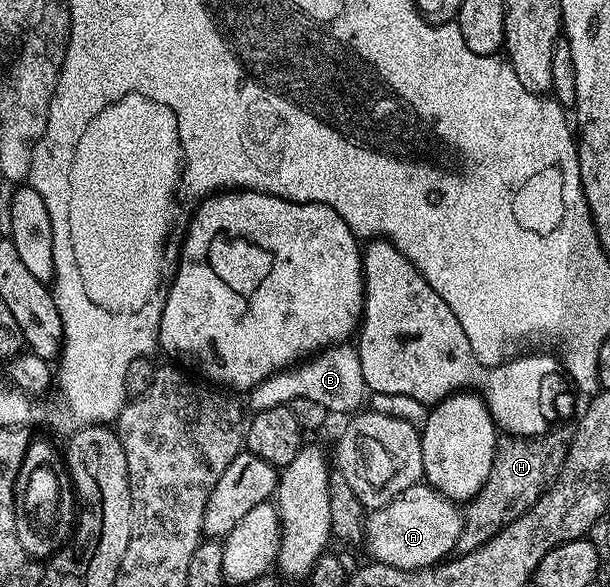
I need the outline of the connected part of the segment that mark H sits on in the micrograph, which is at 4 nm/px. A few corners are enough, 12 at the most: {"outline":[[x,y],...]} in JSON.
{"outline":[[502,434],[464,508],[458,556],[531,510],[571,438]]}

